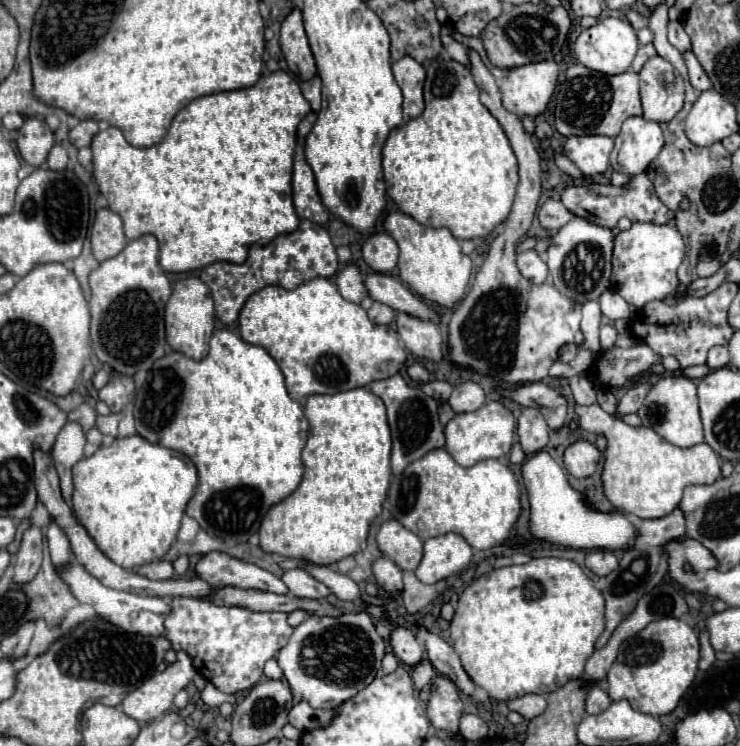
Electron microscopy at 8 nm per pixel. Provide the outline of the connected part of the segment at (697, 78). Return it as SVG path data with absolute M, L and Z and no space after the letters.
M701 65L691 69L689 79L691 79L691 85L693 85L697 91L707 91L707 89L713 87L713 85L711 85L711 79L707 77L707 73L705 73L705 69L703 69Z

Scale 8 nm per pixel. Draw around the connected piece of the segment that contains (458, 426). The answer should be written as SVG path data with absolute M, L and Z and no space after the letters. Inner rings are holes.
M489 401L473 413L455 415L447 423L447 427L445 427L445 437L447 437L445 449L463 467L473 465L475 461L483 461L483 459L499 459L501 455L507 455L511 451L511 445L515 439L515 427L517 427L517 421L515 421L513 413L501 401Z

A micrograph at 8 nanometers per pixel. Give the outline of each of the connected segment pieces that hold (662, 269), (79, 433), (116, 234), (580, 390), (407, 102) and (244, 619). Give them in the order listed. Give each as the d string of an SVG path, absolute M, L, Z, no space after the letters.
M633 223L631 229L621 231L615 237L613 251L613 289L635 307L643 307L647 301L669 297L677 285L677 269L685 257L685 241L675 225L655 225L655 223Z
M69 421L61 433L57 435L57 441L53 445L51 457L55 463L55 469L61 477L61 491L65 501L71 499L73 493L73 483L71 483L71 469L73 465L83 459L83 447L85 447L85 431L77 421Z
M99 209L93 229L91 229L91 247L95 259L101 263L107 257L115 257L127 245L127 237L123 233L123 223L117 213L111 209Z
M577 375L569 379L569 387L577 405L593 405L597 399L597 389L587 375Z
M403 57L393 63L393 75L403 91L403 113L407 117L419 117L423 113L423 81L425 67L417 63L413 57Z
M171 597L171 617L165 621L165 635L167 641L175 651L185 651L191 659L195 669L213 683L219 691L227 695L235 695L239 691L251 689L263 677L263 665L267 659L275 657L277 651L289 641L293 627L287 623L287 613L259 613L239 605L217 605L207 597Z

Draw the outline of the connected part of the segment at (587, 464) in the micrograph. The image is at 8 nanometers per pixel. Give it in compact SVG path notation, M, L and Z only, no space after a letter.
M579 439L579 441L571 443L563 453L563 461L565 461L567 471L579 479L593 475L599 459L601 459L599 449L593 443L589 443L587 439Z

